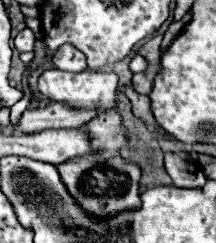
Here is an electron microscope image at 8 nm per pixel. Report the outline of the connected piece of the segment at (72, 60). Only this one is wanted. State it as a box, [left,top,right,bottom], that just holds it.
[53,44,87,72]

